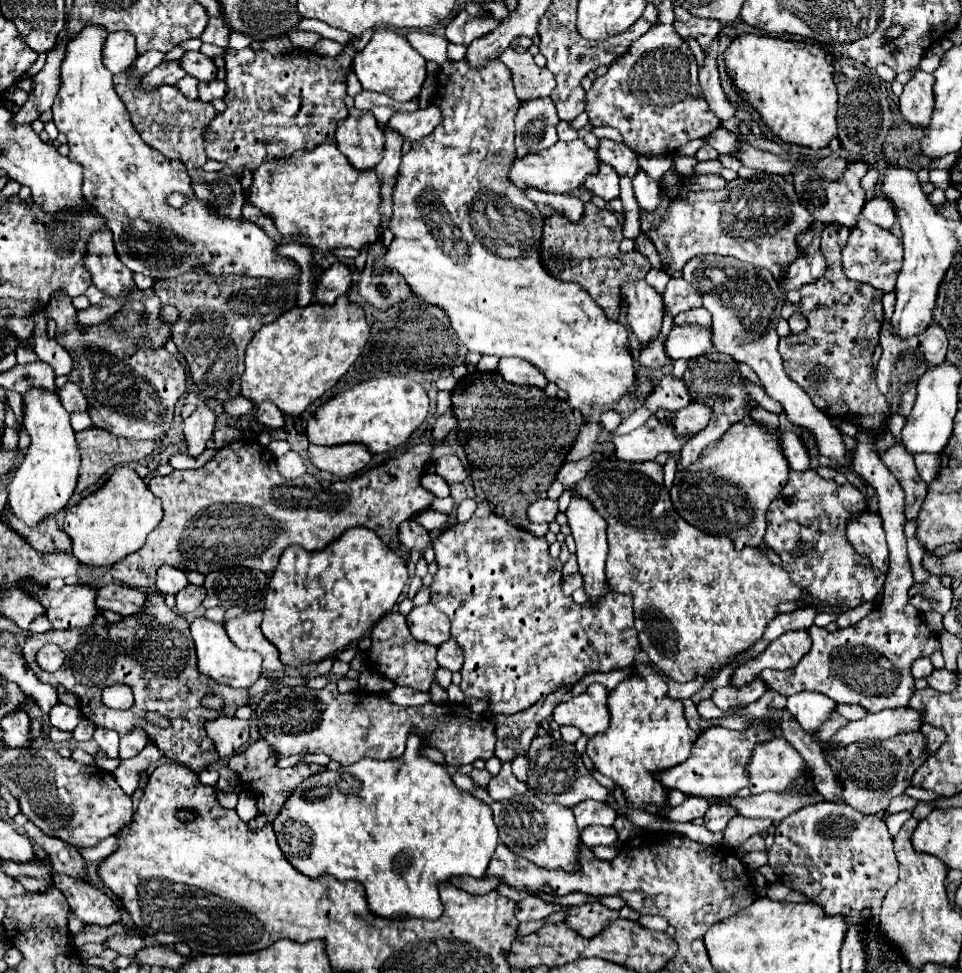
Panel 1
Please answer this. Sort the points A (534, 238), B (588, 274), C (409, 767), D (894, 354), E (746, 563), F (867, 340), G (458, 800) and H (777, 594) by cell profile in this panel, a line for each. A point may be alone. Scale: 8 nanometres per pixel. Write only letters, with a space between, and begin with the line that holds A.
A
B
C G
D
E H
F

